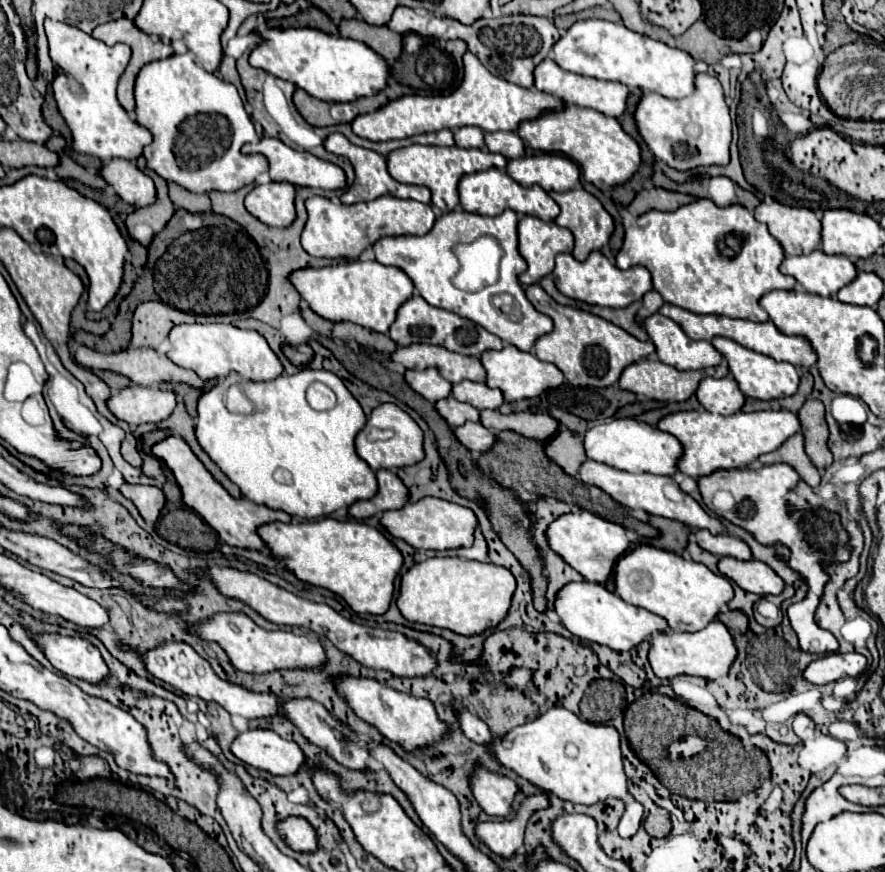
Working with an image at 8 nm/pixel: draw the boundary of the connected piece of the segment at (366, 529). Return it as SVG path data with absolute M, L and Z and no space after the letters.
M326 517L306 523L266 523L260 525L256 533L266 543L270 553L278 561L284 561L286 571L294 573L302 583L322 587L340 595L356 613L380 615L388 609L394 595L394 579L402 567L402 555L378 529L358 521L336 521Z

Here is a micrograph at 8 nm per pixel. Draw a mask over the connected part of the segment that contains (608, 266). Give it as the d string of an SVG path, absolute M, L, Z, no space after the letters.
M592 251L586 261L576 261L570 253L560 253L556 257L556 267L552 275L556 289L562 295L600 307L626 307L634 301L640 301L642 295L652 289L650 271L646 267L630 267L622 271L614 263L610 263L600 251Z

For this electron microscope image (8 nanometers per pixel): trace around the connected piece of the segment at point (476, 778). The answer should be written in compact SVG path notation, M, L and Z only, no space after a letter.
M476 767L472 775L472 791L488 815L508 817L512 811L512 801L518 793L518 785L508 777L490 773L484 767Z

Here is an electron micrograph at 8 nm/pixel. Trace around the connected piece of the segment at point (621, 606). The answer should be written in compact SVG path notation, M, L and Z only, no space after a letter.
M580 581L580 583L568 583L556 593L554 609L562 621L562 625L576 637L590 641L590 643L600 643L616 651L628 651L636 647L640 641L648 639L660 629L666 629L664 619L656 617L654 613L634 607L626 601L622 601L616 593L608 591L600 583L590 583L590 581Z

